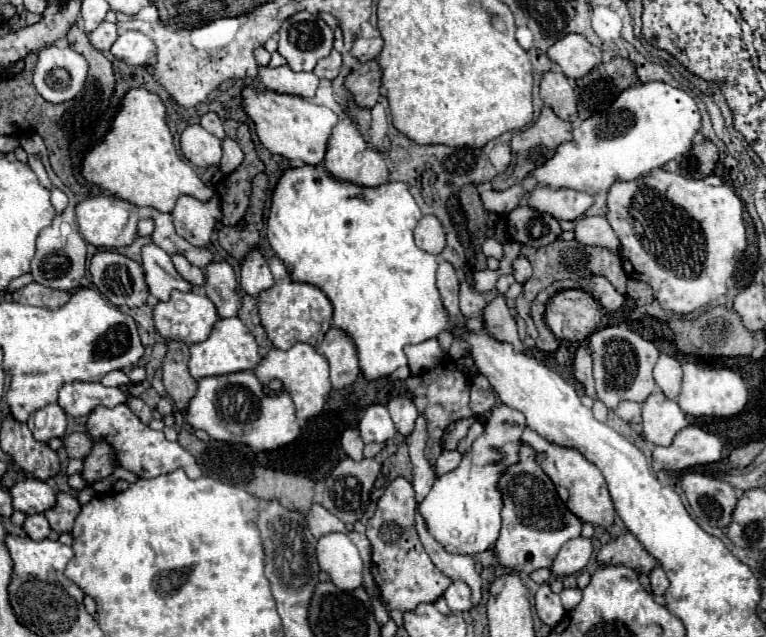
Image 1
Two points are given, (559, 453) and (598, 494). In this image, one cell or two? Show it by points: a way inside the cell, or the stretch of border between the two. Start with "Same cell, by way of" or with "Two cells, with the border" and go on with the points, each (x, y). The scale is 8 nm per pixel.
Same cell, by way of (574, 474), (592, 481)

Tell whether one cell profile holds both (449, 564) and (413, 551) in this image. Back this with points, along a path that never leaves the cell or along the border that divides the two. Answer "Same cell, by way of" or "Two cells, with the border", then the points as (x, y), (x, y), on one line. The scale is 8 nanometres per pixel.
Two cells, with the border (417, 512), (415, 526), (420, 541), (426, 553), (430, 556), (432, 563), (446, 577), (449, 577), (451, 582)

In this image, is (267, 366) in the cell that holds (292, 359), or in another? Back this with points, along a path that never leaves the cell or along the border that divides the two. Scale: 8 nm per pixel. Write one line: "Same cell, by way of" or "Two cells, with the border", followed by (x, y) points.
Same cell, by way of (280, 366)

